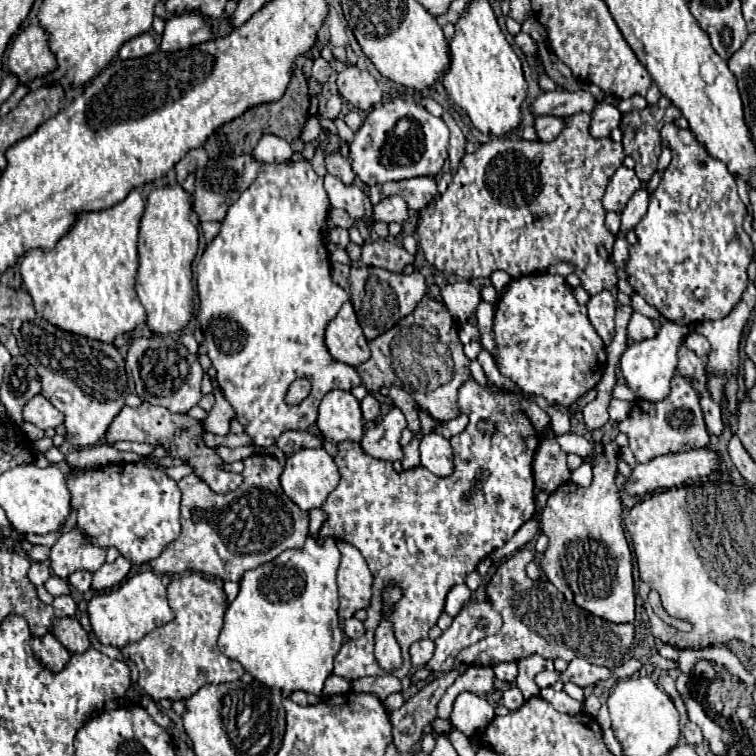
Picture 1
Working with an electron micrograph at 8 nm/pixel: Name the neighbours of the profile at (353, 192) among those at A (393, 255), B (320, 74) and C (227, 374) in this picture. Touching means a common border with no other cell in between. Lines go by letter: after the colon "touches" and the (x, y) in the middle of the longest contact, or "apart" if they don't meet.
A: apart
B: apart
C: touches (326, 192)

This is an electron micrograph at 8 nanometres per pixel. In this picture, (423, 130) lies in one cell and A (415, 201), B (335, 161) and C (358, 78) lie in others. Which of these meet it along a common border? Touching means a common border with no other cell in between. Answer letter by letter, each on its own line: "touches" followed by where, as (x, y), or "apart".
A: touches (403, 179)
B: touches (351, 167)
C: touches (373, 108)

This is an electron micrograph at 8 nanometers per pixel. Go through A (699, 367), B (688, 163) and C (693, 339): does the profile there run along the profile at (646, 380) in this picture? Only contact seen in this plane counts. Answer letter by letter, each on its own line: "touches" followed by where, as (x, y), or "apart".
A: touches (677, 358)
B: touches (677, 323)
C: touches (685, 337)

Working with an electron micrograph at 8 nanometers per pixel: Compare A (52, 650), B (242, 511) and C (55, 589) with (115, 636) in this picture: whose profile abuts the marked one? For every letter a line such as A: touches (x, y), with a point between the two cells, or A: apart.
A: apart
B: touches (153, 571)
C: apart

